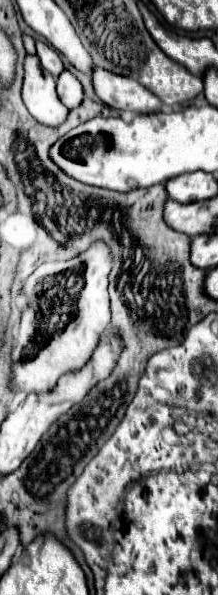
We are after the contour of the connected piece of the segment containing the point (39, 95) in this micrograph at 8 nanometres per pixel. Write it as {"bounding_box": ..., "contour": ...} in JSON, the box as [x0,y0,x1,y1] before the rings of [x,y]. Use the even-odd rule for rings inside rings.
{"bounding_box":[23,55,69,127],"contour":[[[27,55],[23,61],[23,101],[29,113],[43,125],[57,127],[65,121],[69,109],[55,93],[55,79],[43,71],[37,55]]]}

